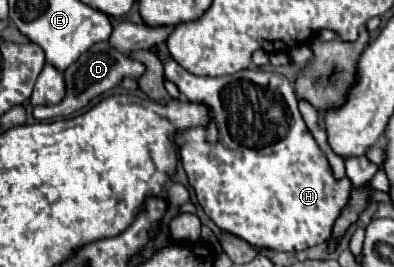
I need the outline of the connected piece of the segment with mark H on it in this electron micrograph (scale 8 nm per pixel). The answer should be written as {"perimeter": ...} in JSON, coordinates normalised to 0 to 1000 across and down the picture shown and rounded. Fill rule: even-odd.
{"perimeter":[[[404,169],[404,213],[419,243],[419,288],[449,318],[470,371],[530,401],[536,453],[464,483],[444,506],[444,528],[480,685],[541,835],[657,933],[769,940],[825,910],[840,888],[845,835],[886,760],[891,678],[881,663],[845,663],[830,588],[759,423],[739,303],[713,273],[662,266],[657,251],[612,258],[566,288],[505,288],[470,266],[444,221],[429,221],[419,169]]]}

